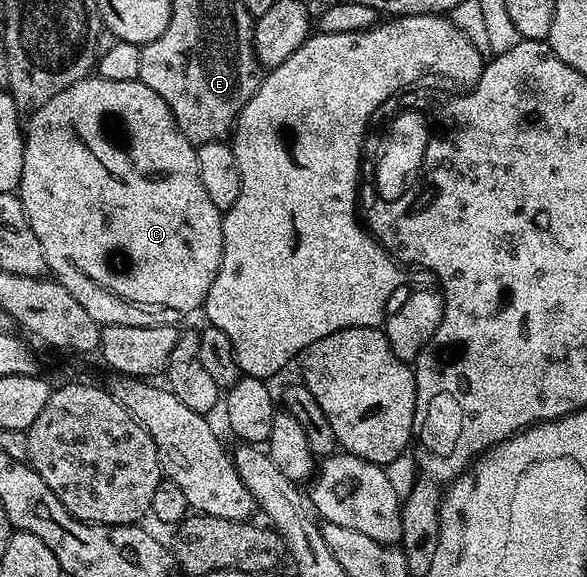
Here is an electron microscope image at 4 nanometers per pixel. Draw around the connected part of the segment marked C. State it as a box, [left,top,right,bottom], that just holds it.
[18,76,224,326]

